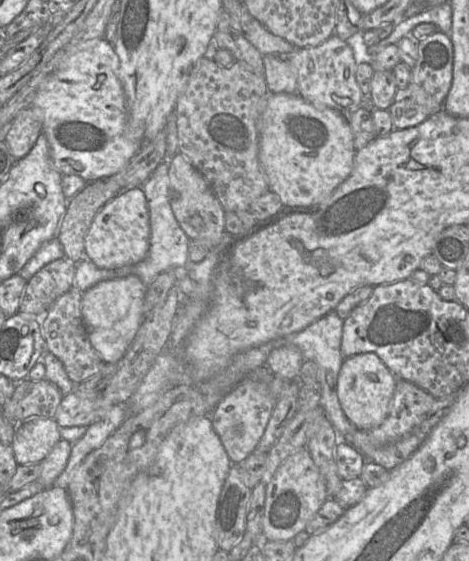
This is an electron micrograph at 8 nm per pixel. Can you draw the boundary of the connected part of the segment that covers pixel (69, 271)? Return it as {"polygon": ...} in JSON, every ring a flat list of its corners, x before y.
{"polygon":[[65,257,42,267,27,281,17,313,42,317,55,300,74,285,75,267,76,263]]}

